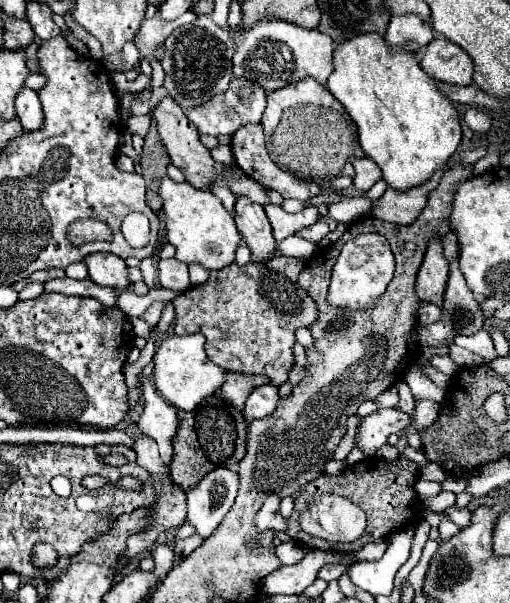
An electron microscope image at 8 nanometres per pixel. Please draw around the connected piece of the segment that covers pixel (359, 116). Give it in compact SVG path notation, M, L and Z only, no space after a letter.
M367 32L341 42L333 50L333 74L327 80L329 92L345 106L357 124L359 144L363 152L377 162L385 182L395 190L409 190L431 178L431 174L445 166L461 142L459 114L451 100L441 94L437 82L423 72L419 56L407 48L391 48L377 32Z

